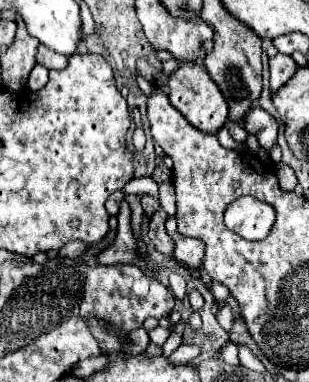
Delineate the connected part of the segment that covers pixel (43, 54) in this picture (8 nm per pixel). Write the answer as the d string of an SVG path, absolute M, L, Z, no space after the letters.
M44 45L38 47L36 59L38 59L40 65L44 65L44 67L48 67L48 69L64 69L64 67L66 67L66 61L68 61L66 55L60 55L60 53L44 47Z

